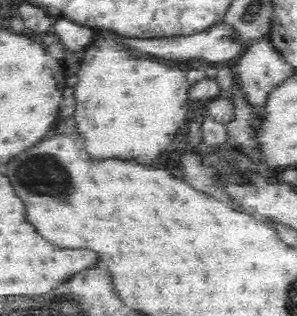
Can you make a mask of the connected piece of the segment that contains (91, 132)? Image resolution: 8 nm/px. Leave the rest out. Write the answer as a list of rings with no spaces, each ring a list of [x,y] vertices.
[[[92,40],[77,74],[73,118],[78,136],[84,140],[84,150],[92,160],[116,158],[151,166],[169,149],[176,132],[188,124],[190,85],[186,72],[174,64],[167,66],[130,56],[130,50],[110,44],[110,40]]]

